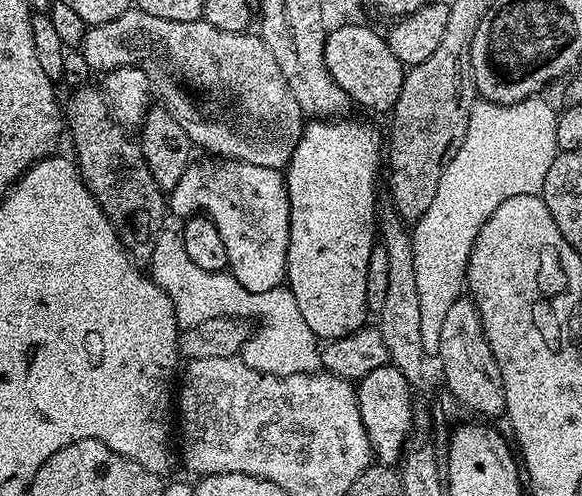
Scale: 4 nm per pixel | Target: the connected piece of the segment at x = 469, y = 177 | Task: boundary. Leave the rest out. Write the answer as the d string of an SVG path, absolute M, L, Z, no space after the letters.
M541 97L524 99L523 102L510 106L499 106L498 103L484 101L474 104L463 145L448 163L439 181L435 201L431 201L431 207L427 209L427 213L423 213L421 219L416 220L411 231L415 257L415 285L419 285L419 333L423 333L423 349L426 356L437 355L443 320L447 317L451 305L455 305L455 301L462 298L463 288L466 286L465 270L479 229L508 197L540 194L551 162L559 154L555 141L556 124L556 110L541 100Z

